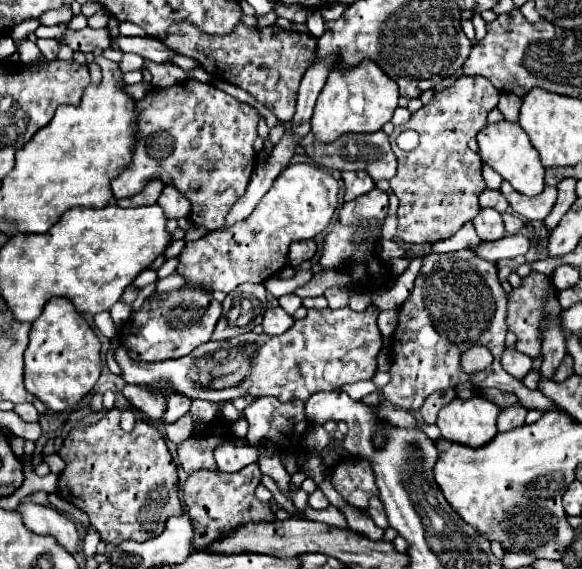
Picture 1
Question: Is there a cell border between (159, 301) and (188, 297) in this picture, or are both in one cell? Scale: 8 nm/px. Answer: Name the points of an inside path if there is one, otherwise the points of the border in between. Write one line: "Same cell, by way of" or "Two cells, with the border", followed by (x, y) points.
Same cell, by way of (173, 302)

